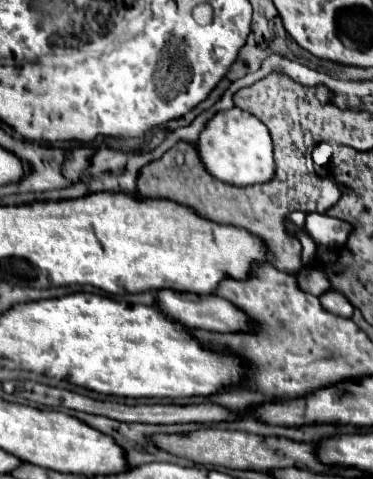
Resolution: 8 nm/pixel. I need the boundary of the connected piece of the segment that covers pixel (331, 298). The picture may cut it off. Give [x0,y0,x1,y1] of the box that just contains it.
[319,289,353,319]

